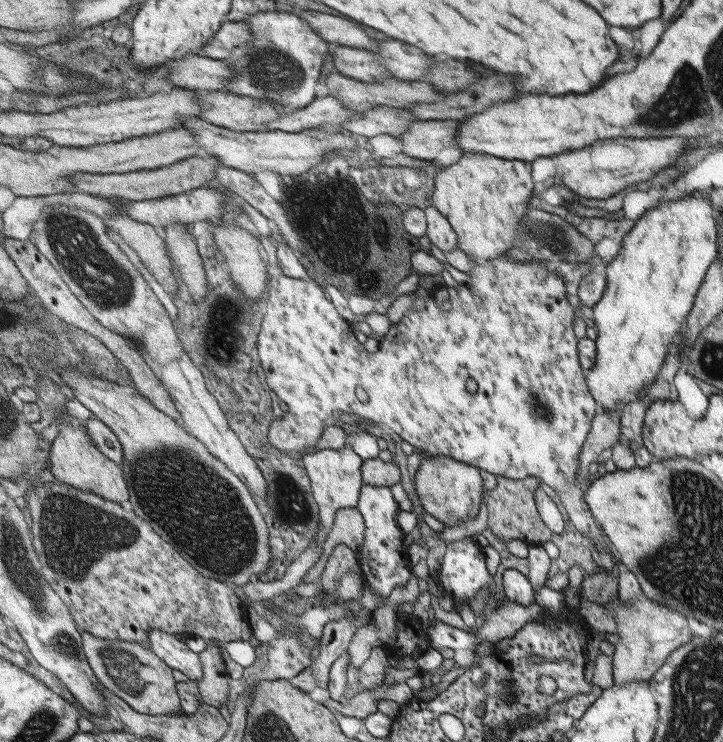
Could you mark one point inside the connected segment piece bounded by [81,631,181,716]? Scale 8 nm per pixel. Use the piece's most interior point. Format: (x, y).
(136, 673)

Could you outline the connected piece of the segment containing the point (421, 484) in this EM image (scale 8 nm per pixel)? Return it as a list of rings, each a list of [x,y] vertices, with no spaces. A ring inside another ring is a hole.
[[[435,455],[429,459],[422,459],[414,472],[414,490],[417,493],[423,511],[443,523],[444,527],[462,524],[475,519],[477,508],[481,502],[481,478],[479,470],[474,465],[465,464],[452,458]]]

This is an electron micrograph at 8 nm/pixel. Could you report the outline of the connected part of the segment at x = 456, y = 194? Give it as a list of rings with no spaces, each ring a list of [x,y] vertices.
[[[482,153],[461,154],[455,164],[437,167],[430,204],[449,223],[456,234],[456,248],[472,258],[477,264],[485,264],[492,259],[507,258],[506,251],[514,246],[520,220],[526,214],[528,200],[532,196],[533,177],[531,163],[521,160],[504,160]]]

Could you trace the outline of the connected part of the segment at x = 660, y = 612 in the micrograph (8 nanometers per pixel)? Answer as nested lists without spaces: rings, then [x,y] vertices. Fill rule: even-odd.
[[[638,595],[631,604],[622,605],[614,596],[605,608],[611,612],[617,625],[618,637],[612,657],[612,679],[620,686],[636,680],[649,681],[662,666],[663,661],[679,646],[692,638],[691,630],[683,614],[667,608],[660,602],[653,602],[645,595]]]

